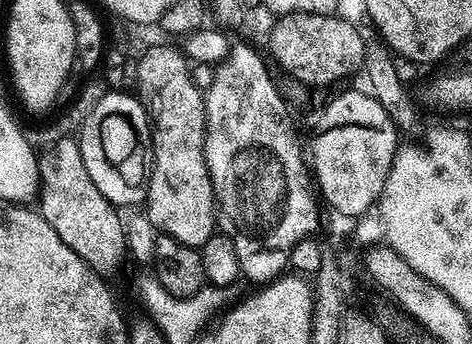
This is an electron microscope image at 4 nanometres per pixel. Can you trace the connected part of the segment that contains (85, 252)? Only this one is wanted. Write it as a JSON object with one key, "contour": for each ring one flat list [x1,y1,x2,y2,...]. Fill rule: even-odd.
{"contour":[[72,137,63,138,46,149,37,163,39,175,39,212,59,232,59,240,75,252,92,270,106,272,117,270,121,266,121,254,126,253,125,233,118,207,108,202,95,188,95,180,83,164,81,143]]}

